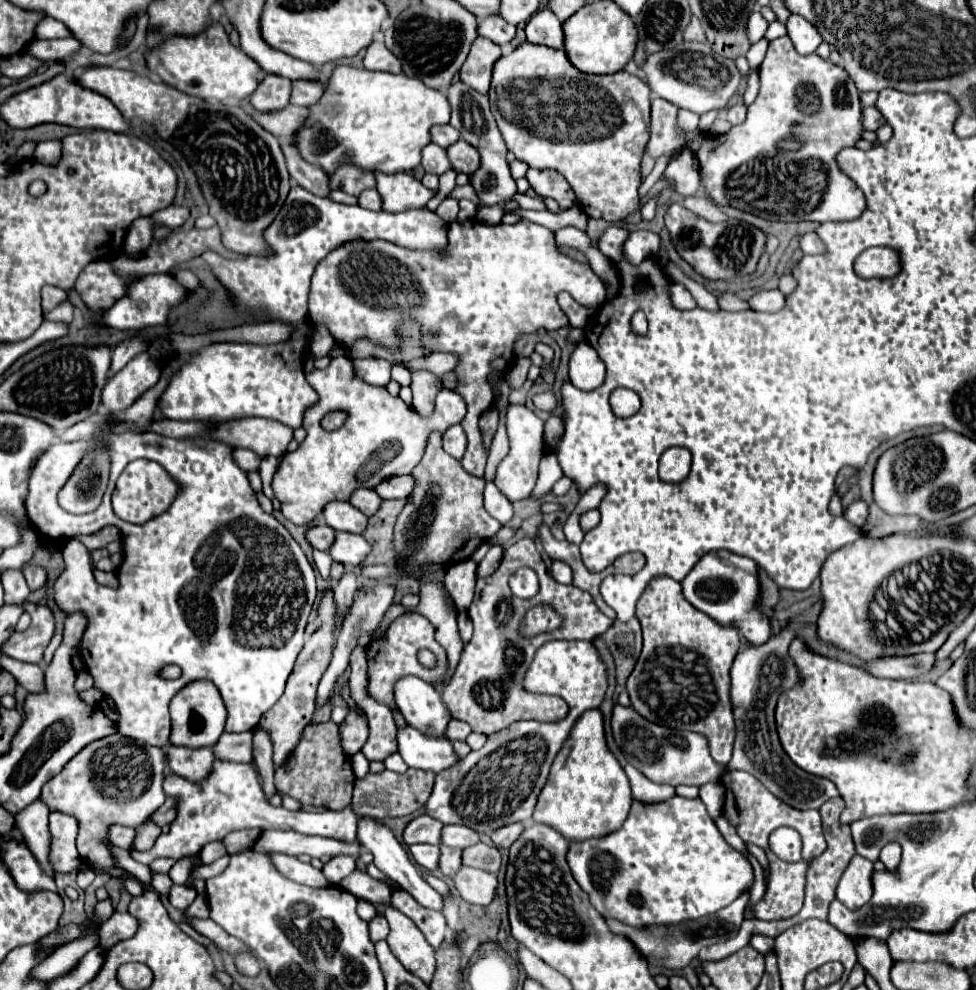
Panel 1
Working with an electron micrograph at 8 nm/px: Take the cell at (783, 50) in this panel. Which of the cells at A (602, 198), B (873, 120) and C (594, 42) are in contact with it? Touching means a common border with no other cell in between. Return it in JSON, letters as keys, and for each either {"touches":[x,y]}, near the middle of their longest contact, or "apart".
{"A":{"touches":[649,124]},"B":{"touches":[861,118]},"C":"apart"}

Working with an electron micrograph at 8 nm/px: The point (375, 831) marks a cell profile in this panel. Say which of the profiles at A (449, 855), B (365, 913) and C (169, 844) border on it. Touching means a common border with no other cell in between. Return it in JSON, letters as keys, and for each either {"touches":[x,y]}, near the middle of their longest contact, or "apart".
{"A":"apart","B":"apart","C":{"touches":[357,828]}}

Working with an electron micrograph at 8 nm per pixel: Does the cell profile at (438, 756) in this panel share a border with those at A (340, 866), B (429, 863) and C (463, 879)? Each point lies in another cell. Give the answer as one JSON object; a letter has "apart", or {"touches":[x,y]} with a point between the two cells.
{"A":"apart","B":"apart","C":"apart"}

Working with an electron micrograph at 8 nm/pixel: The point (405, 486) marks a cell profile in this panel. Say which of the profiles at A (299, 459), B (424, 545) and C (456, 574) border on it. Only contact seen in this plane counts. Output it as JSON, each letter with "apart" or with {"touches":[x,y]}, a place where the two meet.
{"A":{"touches":[390,477]},"B":{"touches":[413,485]},"C":"apart"}

